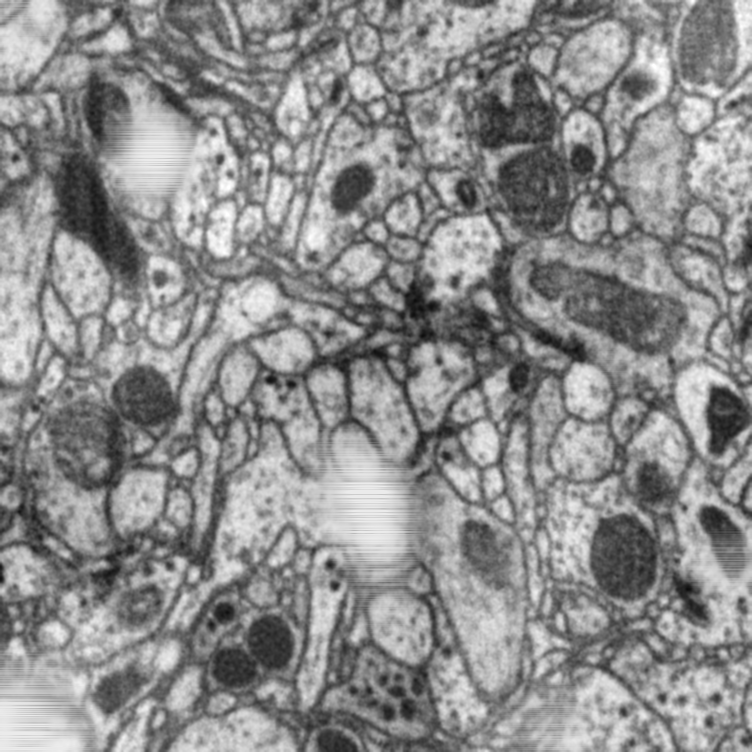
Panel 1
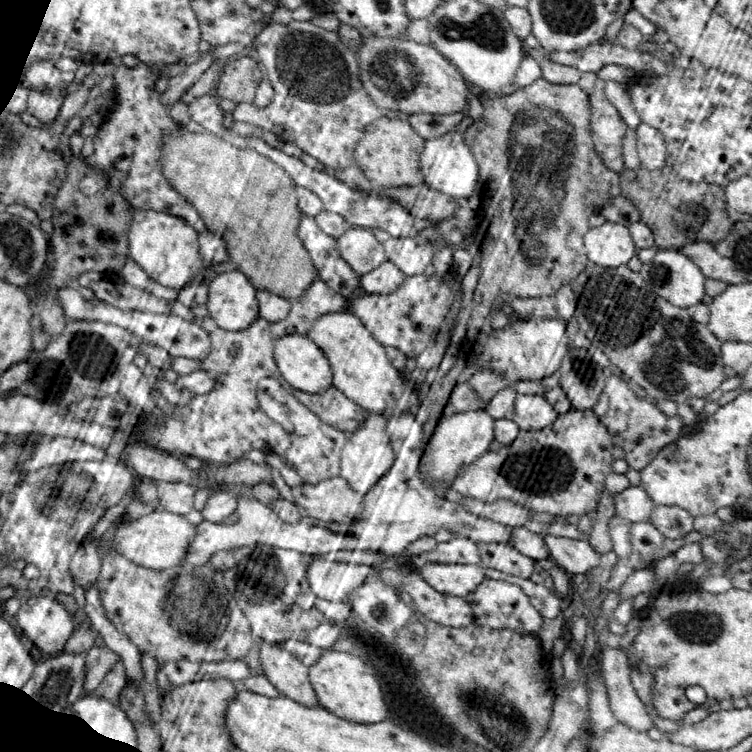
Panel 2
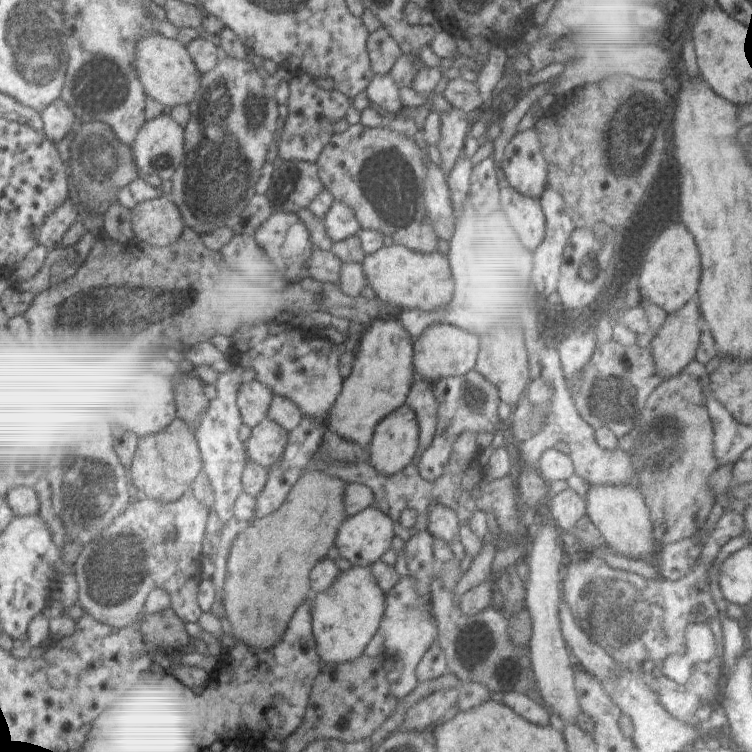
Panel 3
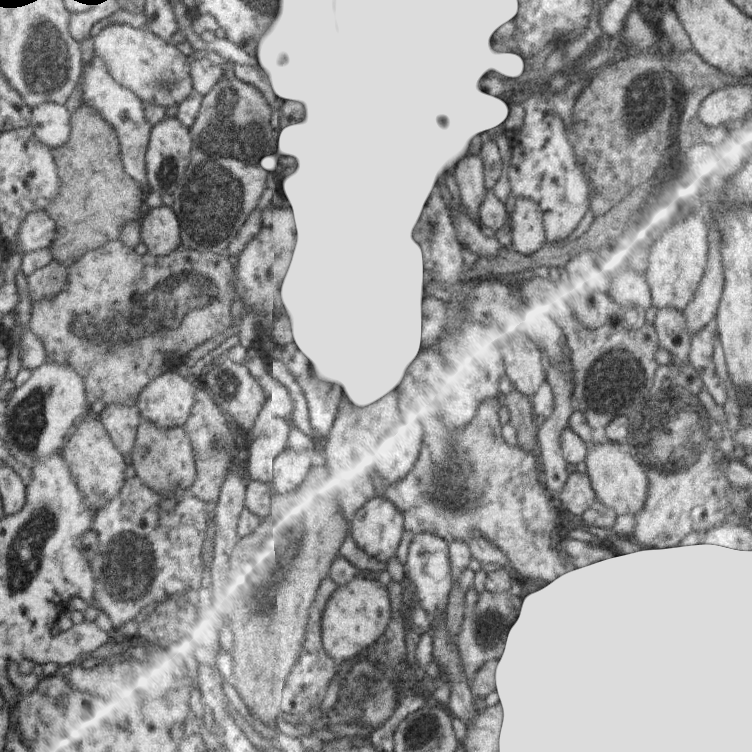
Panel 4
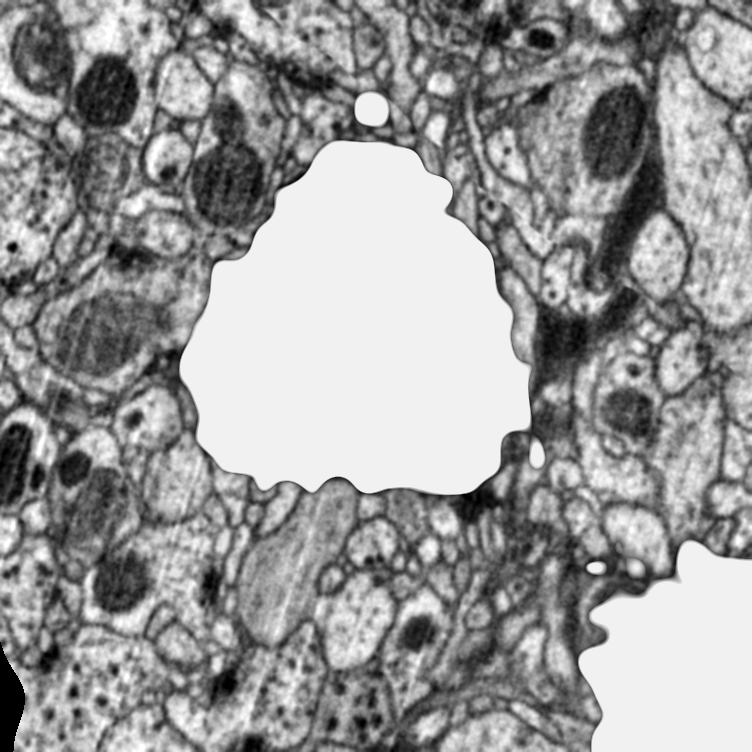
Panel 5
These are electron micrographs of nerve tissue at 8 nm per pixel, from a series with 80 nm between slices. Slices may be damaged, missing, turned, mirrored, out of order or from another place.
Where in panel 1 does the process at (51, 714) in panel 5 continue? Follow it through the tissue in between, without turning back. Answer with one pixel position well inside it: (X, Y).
(700, 703)

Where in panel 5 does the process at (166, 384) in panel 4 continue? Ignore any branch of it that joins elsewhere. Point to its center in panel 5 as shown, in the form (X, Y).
(153, 421)

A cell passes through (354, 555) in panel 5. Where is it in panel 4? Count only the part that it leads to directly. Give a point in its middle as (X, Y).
(377, 530)

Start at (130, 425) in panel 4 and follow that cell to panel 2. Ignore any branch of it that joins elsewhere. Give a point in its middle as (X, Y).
(428, 126)

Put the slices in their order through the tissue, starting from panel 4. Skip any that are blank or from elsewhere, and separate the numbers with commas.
4, 1, 2, 3, 5

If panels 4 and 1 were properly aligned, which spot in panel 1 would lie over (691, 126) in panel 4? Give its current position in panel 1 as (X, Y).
(56, 131)

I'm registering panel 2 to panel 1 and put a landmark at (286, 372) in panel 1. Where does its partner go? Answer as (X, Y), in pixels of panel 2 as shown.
(343, 459)

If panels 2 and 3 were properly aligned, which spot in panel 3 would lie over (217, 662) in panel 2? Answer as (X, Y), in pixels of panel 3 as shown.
(702, 401)

